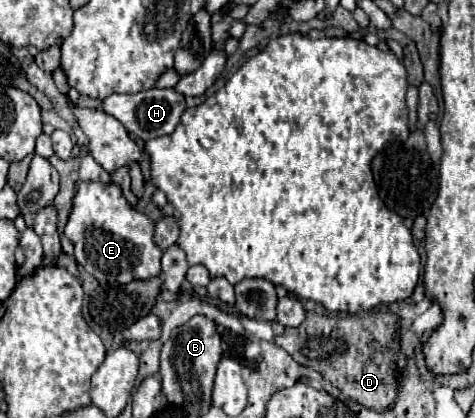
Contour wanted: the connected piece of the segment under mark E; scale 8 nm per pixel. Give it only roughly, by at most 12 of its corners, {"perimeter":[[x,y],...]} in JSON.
{"perimeter":[[79,182],[65,236],[99,282],[155,278],[153,224]]}

